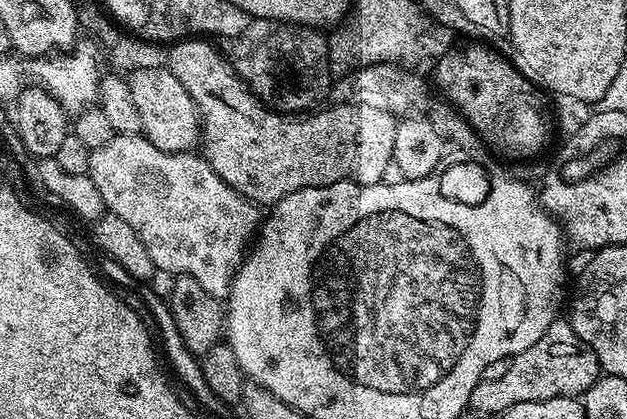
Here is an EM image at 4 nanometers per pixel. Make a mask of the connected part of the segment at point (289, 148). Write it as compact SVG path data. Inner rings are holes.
M188 38L172 43L170 47L166 49L166 52L168 52L165 67L171 71L171 78L173 80L181 82L181 86L185 86L185 90L189 90L189 98L193 98L193 102L197 106L201 125L201 155L203 159L209 162L211 169L213 169L230 188L237 190L237 194L241 194L245 199L253 201L256 206L264 206L263 204L267 204L266 206L274 206L297 190L324 188L325 186L336 184L342 180L352 180L354 184L380 183L379 180L381 174L384 173L384 167L393 160L393 142L395 141L395 125L397 123L394 116L386 113L385 110L377 110L375 105L367 106L361 103L343 104L335 107L327 106L322 110L312 111L310 114L284 114L274 111L260 104L259 99L247 89L247 85L235 75L235 71L232 70L230 64L228 64L224 58L222 51L220 51L216 45L214 48L211 44L214 43L208 42L203 38Z

